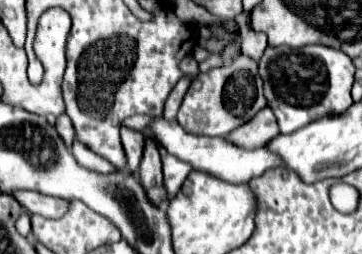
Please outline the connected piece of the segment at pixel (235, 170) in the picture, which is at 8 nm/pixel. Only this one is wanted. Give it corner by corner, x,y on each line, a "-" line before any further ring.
155,118
155,122
151,124
149,132
169,154
173,154
179,160
191,164
193,170
203,170
203,172
207,172
211,176
217,176
217,178
221,178
225,182
231,182
231,184
245,184
251,178
261,176
269,168
283,166
279,156
271,154
267,148
245,150
245,148
229,144
225,138
203,138
203,136
187,134
175,120
167,122
165,118

